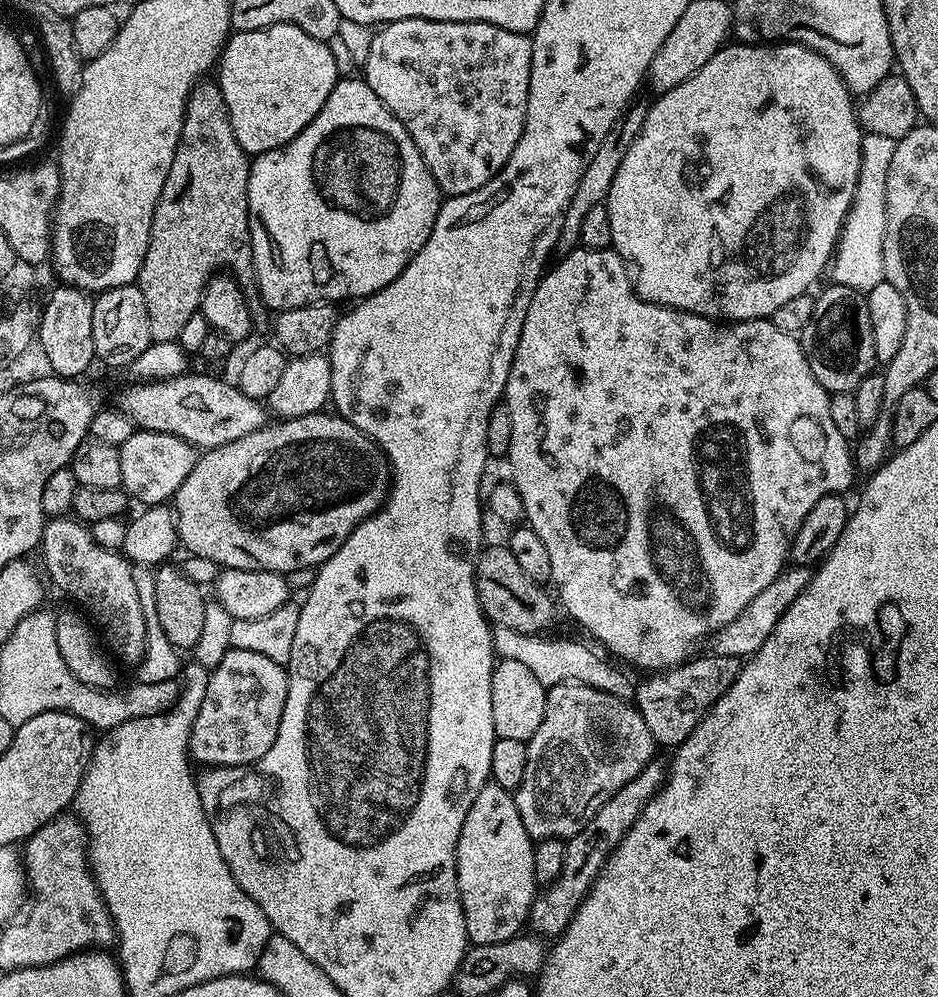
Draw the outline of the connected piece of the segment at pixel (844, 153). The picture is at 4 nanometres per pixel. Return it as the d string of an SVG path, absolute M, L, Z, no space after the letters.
M728 42L728 43L725 43L725 44L724 44L724 46L723 46L723 47L721 47L721 48L720 48L720 49L719 49L719 50L717 50L717 52L716 52L716 53L715 53L715 54L713 54L713 57L712 57L712 58L710 58L710 60L709 60L709 61L708 61L708 62L706 62L706 64L705 64L705 65L704 65L704 66L702 66L702 68L701 68L701 69L698 69L698 71L697 71L697 72L696 72L696 73L695 73L695 74L694 74L694 75L693 75L693 76L692 76L692 77L690 77L690 78L686 78L686 80L685 80L685 81L684 81L684 82L682 82L682 83L681 83L681 84L680 84L680 85L678 85L678 86L674 86L674 88L673 88L673 89L670 89L670 90L669 90L669 92L661 92L661 93L659 93L659 95L657 95L657 96L656 96L656 97L655 97L655 99L656 99L656 101L654 101L654 102L653 102L653 101L651 101L651 104L650 104L650 107L649 107L649 109L648 109L648 113L647 113L647 114L646 114L646 122L645 122L645 123L644 123L644 125L643 125L643 126L642 126L642 130L641 130L641 131L640 131L640 133L639 133L639 134L638 134L638 138L634 138L634 142L633 142L633 143L632 143L632 145L631 145L631 146L630 146L630 150L626 150L626 158L622 158L622 166L618 166L618 174L614 174L614 182L613 182L613 183L612 183L612 184L611 184L611 186L610 186L610 194L609 194L609 195L608 195L608 198L607 198L607 201L606 201L606 203L607 203L607 206L608 206L608 213L609 213L609 214L610 214L610 234L611 234L611 235L612 235L612 248L613 248L613 249L614 249L614 251L615 251L615 252L616 252L616 253L618 253L618 254L619 254L619 255L620 255L620 256L621 256L621 258L623 258L623 259L624 259L624 260L625 260L625 262L627 262L627 263L628 263L628 264L629 264L629 265L630 265L630 268L631 268L631 271L632 271L632 272L633 272L633 273L634 273L634 291L635 291L635 293L636 293L636 295L637 295L637 296L641 296L641 298L643 298L643 299L644 299L644 300L645 300L645 301L646 301L646 302L650 302L650 303L651 303L651 304L661 304L661 306L663 306L663 308L673 308L673 309L674 309L674 310L682 310L682 311L683 311L683 312L689 312L689 313L690 313L690 314L698 314L698 315L699 315L699 316L709 316L709 317L710 317L710 319L711 319L711 320L718 320L718 321L721 321L721 322L735 322L735 321L738 321L738 320L766 320L766 319L769 319L769 318L771 318L771 316L772 316L772 315L773 315L773 314L774 314L774 310L779 310L779 308L780 308L780 307L781 307L781 306L783 306L783 305L784 305L784 303L786 303L786 302L787 302L787 300L788 300L788 299L789 299L789 298L798 298L798 294L802 294L802 293L803 293L803 292L806 292L806 291L809 291L809 289L811 289L811 288L812 288L812 287L813 287L813 286L812 286L812 285L811 285L811 284L812 284L812 283L814 283L814 282L815 282L815 280L816 280L816 279L818 279L818 278L819 278L819 276L820 276L820 275L822 275L822 274L823 274L823 272L824 272L824 275L825 275L825 272L826 272L826 269L827 269L827 268L828 268L828 267L829 267L829 264L830 264L830 261L831 261L831 260L832 260L832 258L833 258L833 256L834 256L834 253L835 253L835 251L836 251L836 244L837 244L837 241L838 241L838 240L839 240L839 239L840 239L840 231L841 231L841 230L842 230L842 228L843 228L843 226L844 226L844 219L845 219L845 218L846 218L846 214L847 214L847 213L848 213L848 211L849 211L849 210L850 210L850 206L851 206L851 205L852 205L852 199L853 199L853 198L854 198L854 194L855 194L855 193L856 193L856 183L857 183L857 182L858 182L858 170L859 170L859 169L860 169L860 137L861 137L861 135L862 135L862 129L861 129L861 124L860 124L860 121L858 121L858 119L857 119L857 109L856 109L856 108L855 108L855 107L854 107L854 97L853 97L853 95L852 95L852 93L851 93L851 92L849 92L849 90L848 90L848 88L847 88L847 86L846 86L846 85L844 85L844 83L843 83L843 82L842 82L842 78L841 78L841 77L840 77L840 75L839 75L839 74L838 74L838 70L837 70L837 69L836 69L836 68L835 68L835 66L833 66L833 65L832 65L832 63L830 63L830 61L828 61L828 60L827 60L827 58L825 58L825 57L824 57L824 56L823 56L823 55L822 55L822 54L818 54L818 53L817 53L817 52L815 52L815 51L814 51L814 50L810 50L810 49L809 49L809 48L807 48L807 47L806 47L806 46L802 46L802 45L801 45L801 44L794 44L794 43L791 43L791 42L735 42L735 43L736 43L736 44L732 44L732 42Z

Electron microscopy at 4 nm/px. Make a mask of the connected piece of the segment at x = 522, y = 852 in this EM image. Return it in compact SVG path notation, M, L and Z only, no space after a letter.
M494 782L485 784L482 790L478 790L478 798L474 798L474 806L470 806L466 822L462 822L462 834L458 834L456 843L456 881L466 918L468 939L472 944L497 944L521 935L528 923L532 899L538 894L534 874L535 853L532 835L526 826L522 826L522 814L518 814L515 795Z

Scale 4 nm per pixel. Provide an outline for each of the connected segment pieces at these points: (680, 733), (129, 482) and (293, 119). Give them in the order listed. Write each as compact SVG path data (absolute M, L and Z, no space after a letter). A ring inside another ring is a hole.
M705 654L689 658L679 668L670 668L651 678L644 678L634 688L634 703L646 722L646 730L650 730L653 741L669 750L680 747L680 743L702 722L702 718L730 690L730 686L738 678L742 667L741 657L714 656Z
M143 430L133 431L130 438L126 438L124 445L119 448L122 458L122 488L127 492L133 501L136 500L140 506L151 506L153 504L163 504L171 501L177 490L186 482L190 470L194 470L197 449L187 444L182 438L174 434L162 434L161 432L146 432Z
M275 24L249 32L233 31L220 53L219 72L218 83L222 98L226 98L226 110L230 114L230 126L234 126L234 138L238 138L238 146L242 146L242 150L249 154L269 152L289 144L316 117L318 110L322 110L338 79L334 54L330 54L327 43L310 38L306 30L293 24Z

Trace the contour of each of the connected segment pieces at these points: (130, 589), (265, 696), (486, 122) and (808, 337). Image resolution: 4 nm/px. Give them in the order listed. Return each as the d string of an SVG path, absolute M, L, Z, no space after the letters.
M57 516L45 523L38 552L39 555L44 555L44 566L48 570L49 578L70 599L77 600L81 604L79 607L85 613L92 612L92 616L90 615L91 623L98 629L103 643L107 645L110 652L110 647L112 647L113 653L111 652L111 655L117 661L120 659L124 664L139 665L140 661L145 657L145 644L147 642L146 619L143 618L137 587L134 586L134 579L131 573L133 565L120 552L110 552L102 546L98 546L94 542L91 531L81 521L68 516Z
M229 647L227 651L217 662L216 669L211 669L202 710L198 710L198 718L194 718L192 733L188 735L188 750L191 759L201 760L201 765L240 768L257 764L278 738L278 726L282 726L282 712L286 710L288 670L285 665L254 650Z
M393 20L381 27L370 42L370 58L362 65L362 78L406 126L430 174L445 197L470 194L506 166L526 122L530 94L532 38L477 20Z
M841 284L828 286L824 293L816 296L814 318L810 318L802 334L802 343L814 378L818 378L829 394L855 392L858 382L877 367L867 295Z

